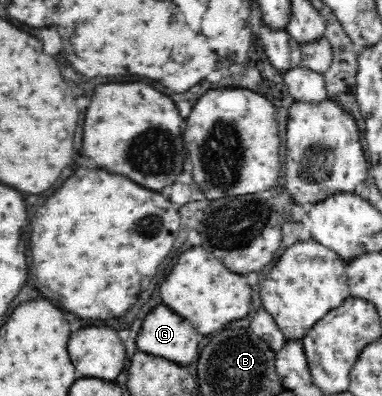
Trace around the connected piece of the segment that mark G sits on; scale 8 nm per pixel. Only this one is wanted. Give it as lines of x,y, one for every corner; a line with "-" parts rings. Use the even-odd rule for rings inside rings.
158,305
156,311
148,315
140,335
142,335
138,337
140,351
150,355
162,355
182,365
188,365
194,359
196,343
200,345
202,337
198,333
198,339
194,339
196,333
192,325
182,321
176,313
172,313
164,305

